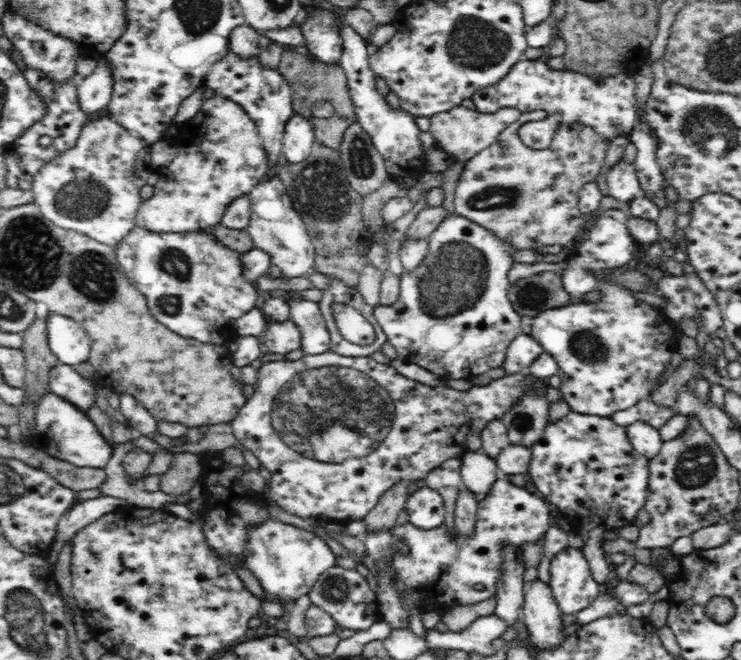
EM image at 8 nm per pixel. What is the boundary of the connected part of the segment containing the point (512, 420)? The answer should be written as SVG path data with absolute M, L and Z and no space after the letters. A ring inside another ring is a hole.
M528 373L529 381L521 388L519 397L503 415L501 421L507 428L508 441L524 447L531 447L541 441L549 426L548 409L552 401L548 399L548 388L553 381L541 375Z

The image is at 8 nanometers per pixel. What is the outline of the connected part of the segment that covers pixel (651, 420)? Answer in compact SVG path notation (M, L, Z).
M650 398L642 399L626 410L619 410L611 414L611 418L618 426L626 427L634 422L645 422L654 428L660 429L666 422L670 422L674 416L678 416L678 410L673 407L658 406Z

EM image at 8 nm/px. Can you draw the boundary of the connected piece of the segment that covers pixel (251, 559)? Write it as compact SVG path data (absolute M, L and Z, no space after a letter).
M266 520L249 529L244 562L267 598L288 602L308 595L321 574L336 565L335 554L324 540L310 531L278 520Z

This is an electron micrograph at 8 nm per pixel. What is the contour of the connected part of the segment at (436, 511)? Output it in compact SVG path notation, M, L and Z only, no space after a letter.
M432 487L420 488L410 495L405 508L410 514L409 522L416 529L430 531L445 524L446 508L441 492Z

